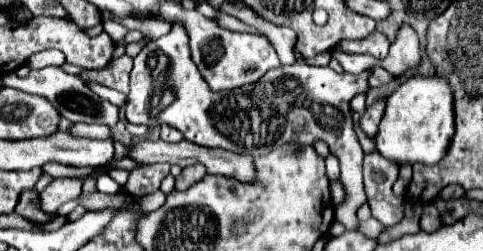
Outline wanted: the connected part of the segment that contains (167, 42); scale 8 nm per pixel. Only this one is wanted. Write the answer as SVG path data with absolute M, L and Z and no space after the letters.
M176 22L172 25L170 34L152 40L146 44L140 54L134 58L134 68L130 72L130 94L128 94L128 108L126 118L130 124L144 124L144 126L158 126L168 124L182 132L182 136L188 142L194 142L198 146L206 148L222 148L244 156L266 156L266 152L282 146L282 144L298 144L298 146L314 146L318 140L328 144L330 154L334 154L340 162L340 182L346 188L346 200L334 210L335 220L340 222L346 230L357 231L357 209L364 204L366 192L362 184L362 148L358 144L358 138L352 130L352 116L350 116L350 100L358 92L368 92L368 72L362 72L358 76L352 74L336 74L332 68L318 68L308 66L306 62L294 62L290 66L280 66L270 70L262 80L240 86L238 90L230 92L212 92L204 78L200 76L196 64L190 58L190 46L188 46L188 34L182 24Z

